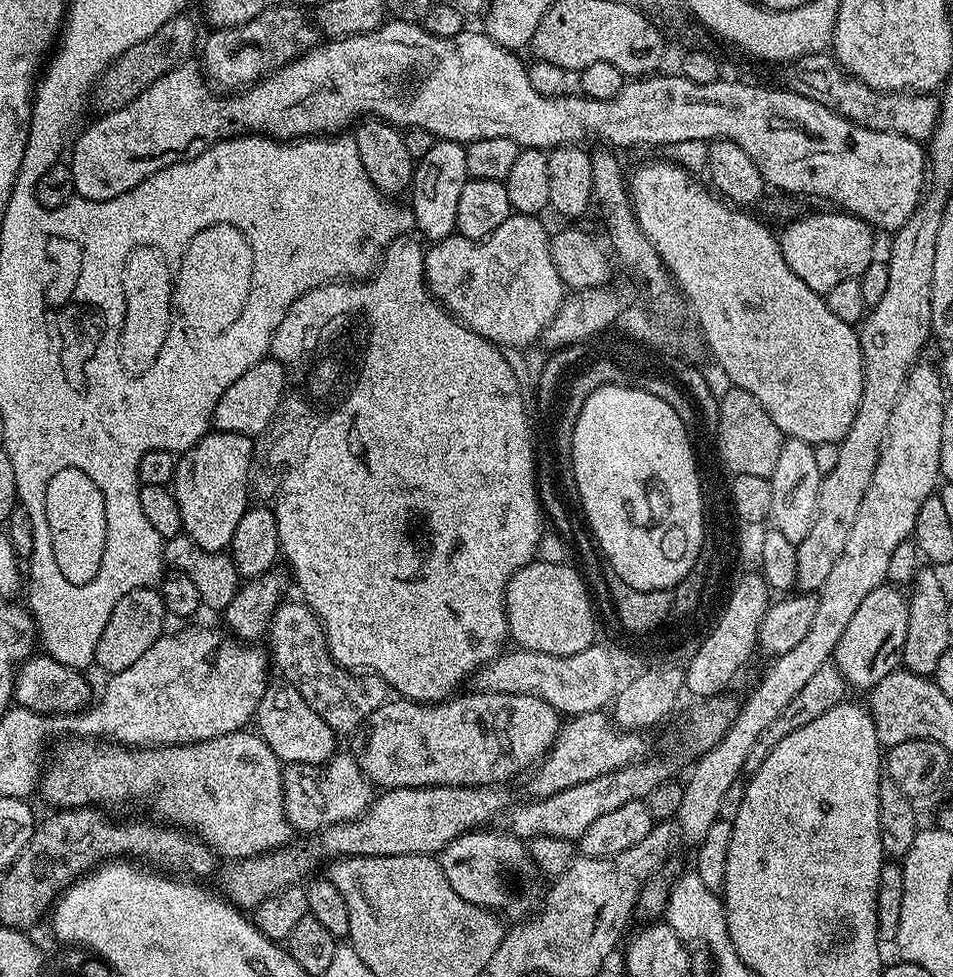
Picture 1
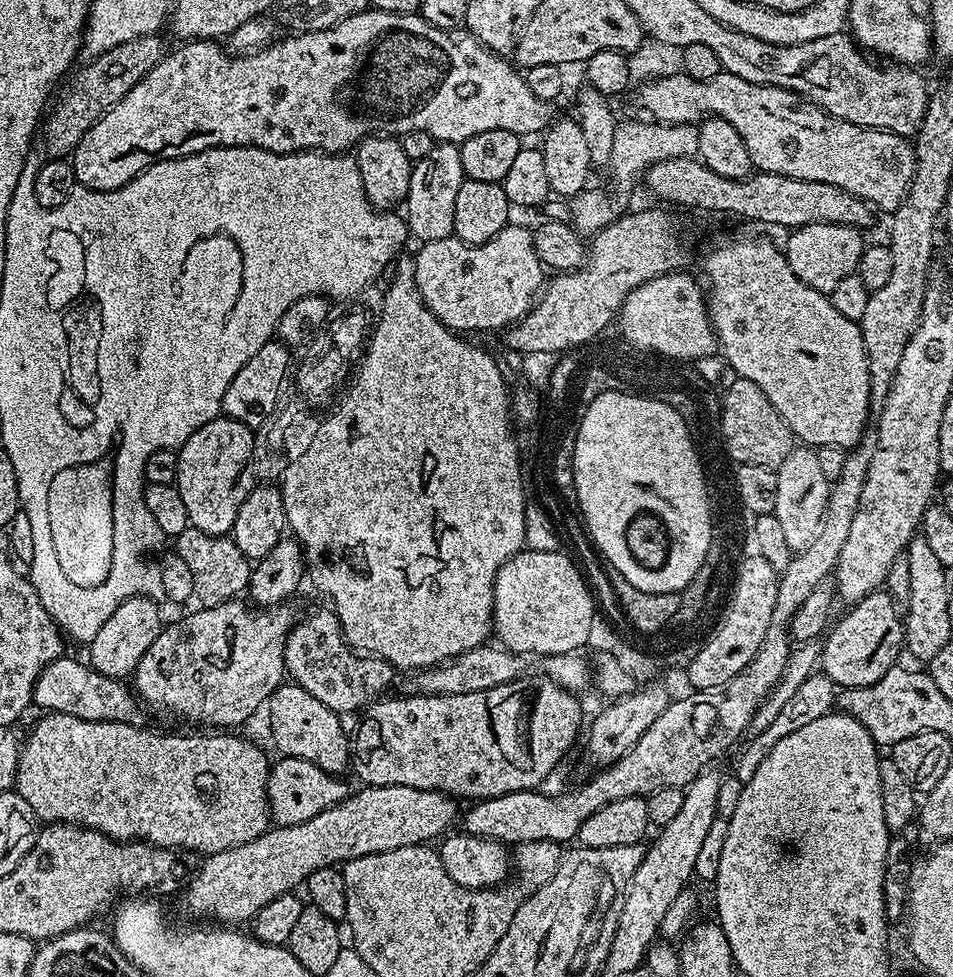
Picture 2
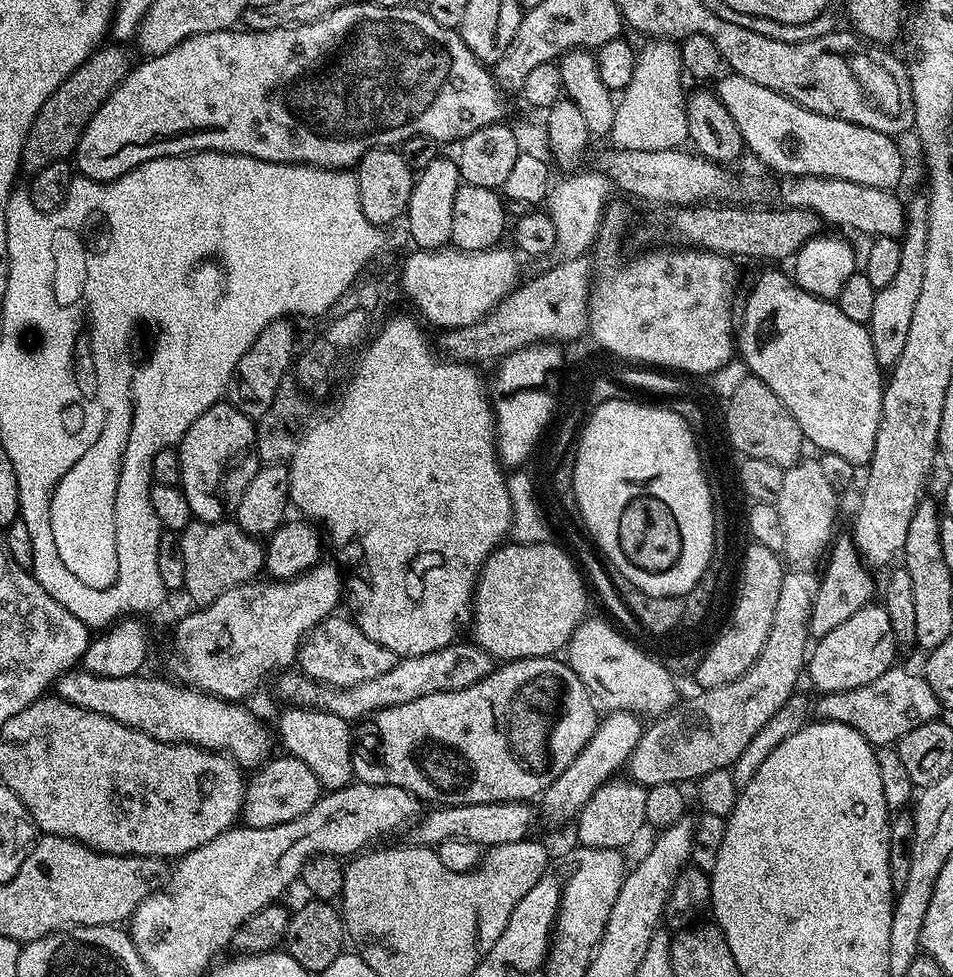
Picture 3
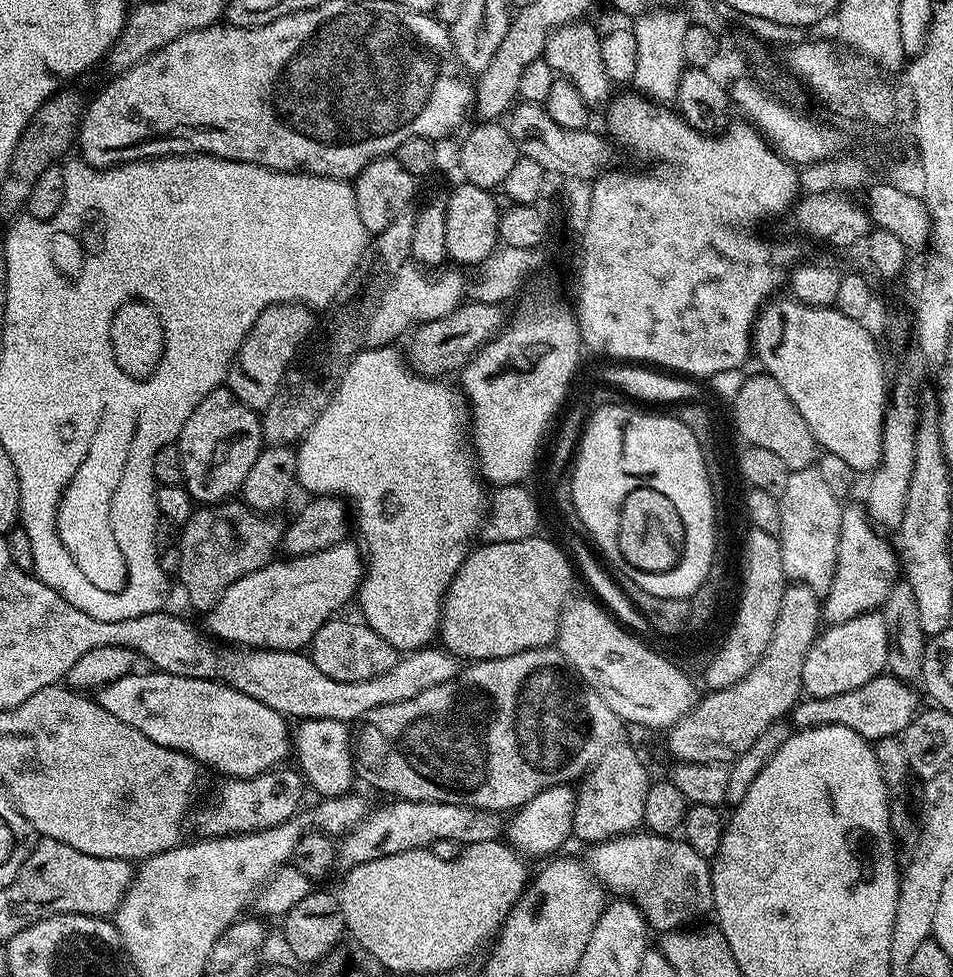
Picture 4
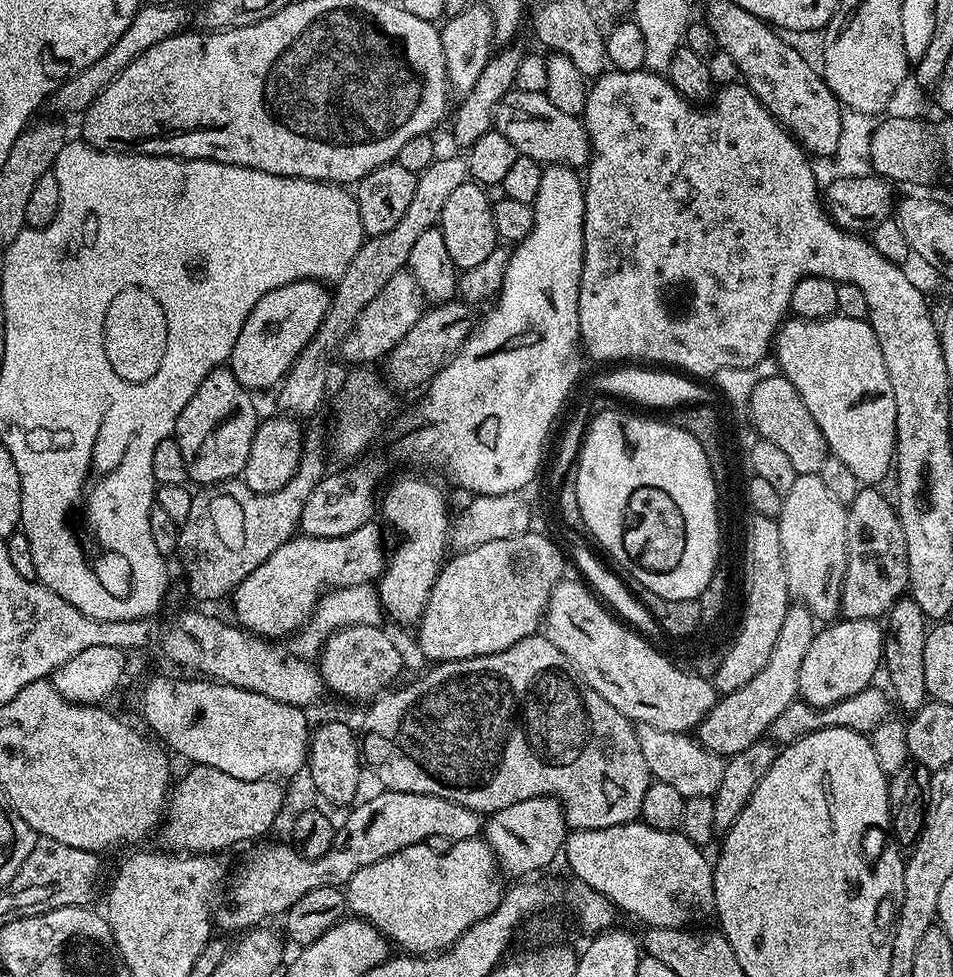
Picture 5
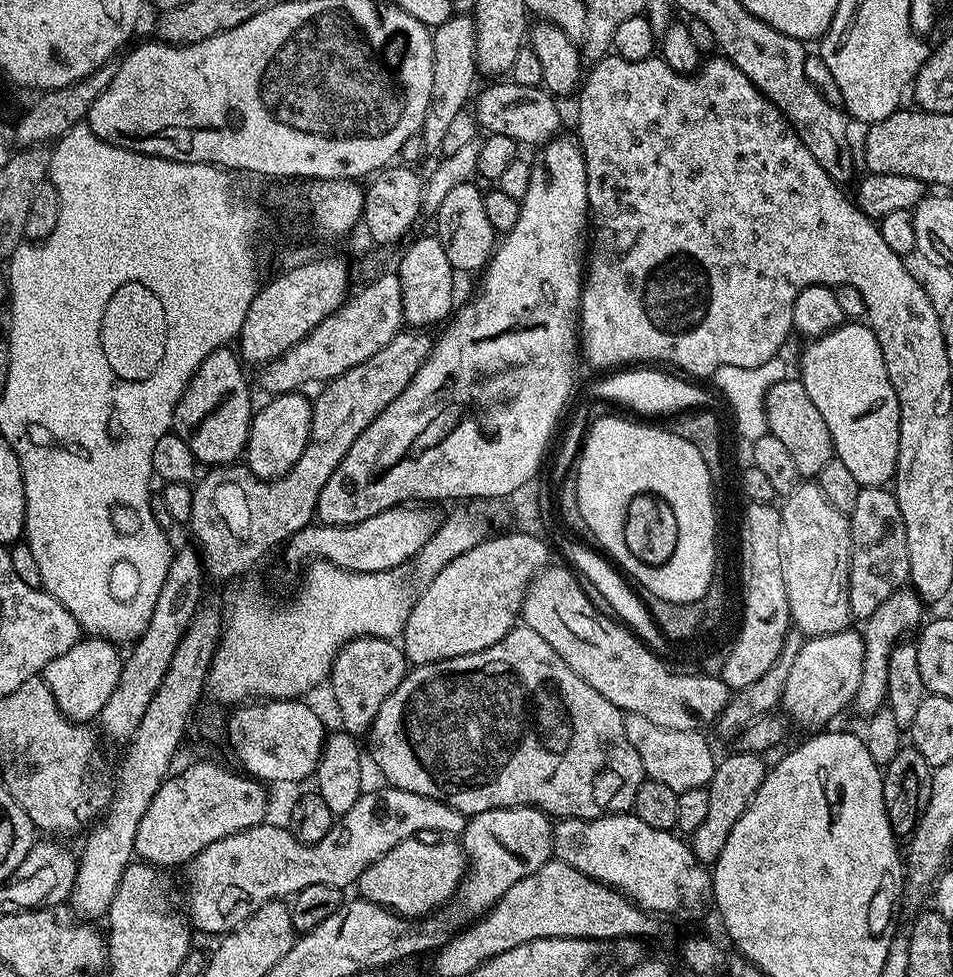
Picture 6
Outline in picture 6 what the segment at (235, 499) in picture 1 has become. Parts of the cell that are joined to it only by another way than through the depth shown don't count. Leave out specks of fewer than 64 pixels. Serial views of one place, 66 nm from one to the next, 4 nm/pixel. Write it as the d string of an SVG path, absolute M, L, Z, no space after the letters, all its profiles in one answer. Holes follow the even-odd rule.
M228 346L216 348L200 363L172 415L175 435L187 440L197 461L204 466L237 463L248 446L248 432L254 415L252 392L244 377L245 365L230 349Z

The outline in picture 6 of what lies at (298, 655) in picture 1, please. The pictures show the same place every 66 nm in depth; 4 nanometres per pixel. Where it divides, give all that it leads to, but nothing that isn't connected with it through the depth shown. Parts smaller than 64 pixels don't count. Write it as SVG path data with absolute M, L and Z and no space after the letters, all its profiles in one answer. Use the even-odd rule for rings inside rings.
M359 636L348 644L340 647L339 654L334 658L334 666L330 677L332 696L336 699L336 708L340 711L339 727L351 736L360 738L371 729L378 710L382 710L382 702L398 690L398 686L405 680L410 671L408 655L396 640L383 640L377 636Z

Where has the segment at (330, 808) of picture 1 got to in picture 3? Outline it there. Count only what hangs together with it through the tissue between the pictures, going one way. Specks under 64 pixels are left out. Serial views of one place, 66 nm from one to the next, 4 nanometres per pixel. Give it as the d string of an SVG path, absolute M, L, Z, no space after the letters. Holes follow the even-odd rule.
M281 754L280 757L269 759L255 773L256 776L247 781L244 789L244 810L242 820L249 828L265 828L278 826L306 814L310 806L314 806L322 795L322 789L314 770L306 766L296 756Z

